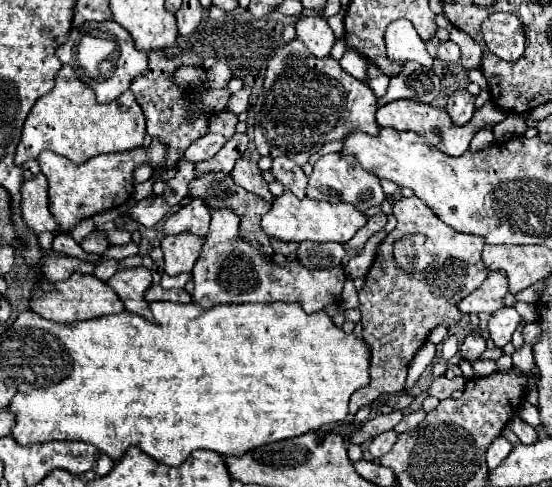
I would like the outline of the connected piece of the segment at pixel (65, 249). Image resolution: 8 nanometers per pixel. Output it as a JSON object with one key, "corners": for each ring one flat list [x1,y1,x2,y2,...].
{"corners":[[57,233,57,235,53,237,53,249,55,249,55,251,61,251,61,253,67,253,67,255,71,255,71,257,85,259,85,261,97,261,97,259,99,259,99,255,89,255,89,253,85,253,85,251,73,241,73,237,71,237,69,233]]}

